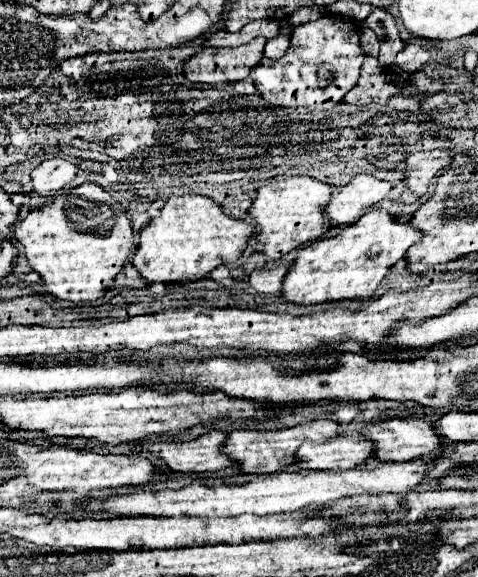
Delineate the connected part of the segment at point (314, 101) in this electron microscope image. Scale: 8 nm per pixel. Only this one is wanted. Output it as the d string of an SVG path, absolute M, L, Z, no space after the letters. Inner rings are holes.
M321 16L315 22L307 22L301 24L293 30L291 36L291 46L285 52L285 56L281 56L279 60L269 60L269 58L261 58L257 66L253 66L251 78L259 90L259 94L273 106L293 106L293 108L307 108L307 110L333 110L343 96L357 84L359 80L359 70L363 64L363 50L359 46L359 24L355 20L343 18L343 16Z

